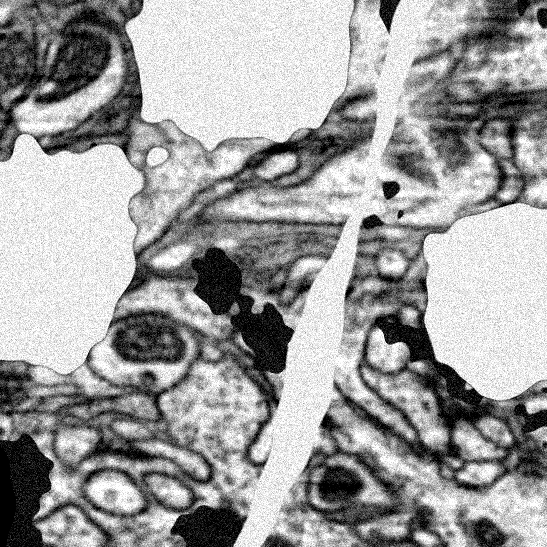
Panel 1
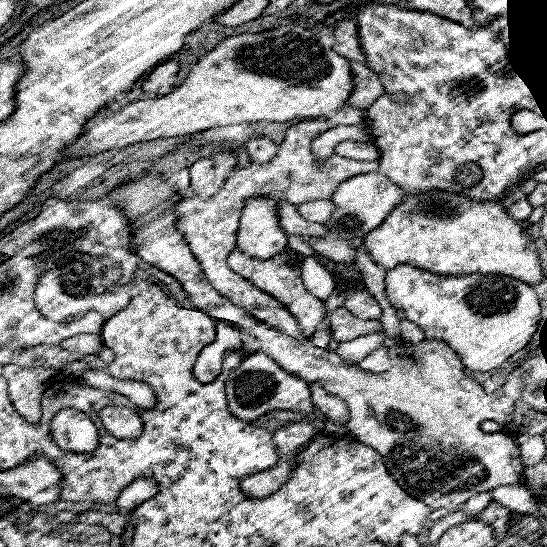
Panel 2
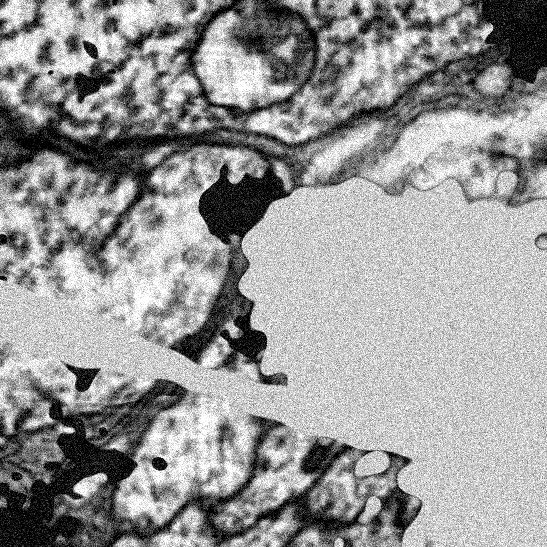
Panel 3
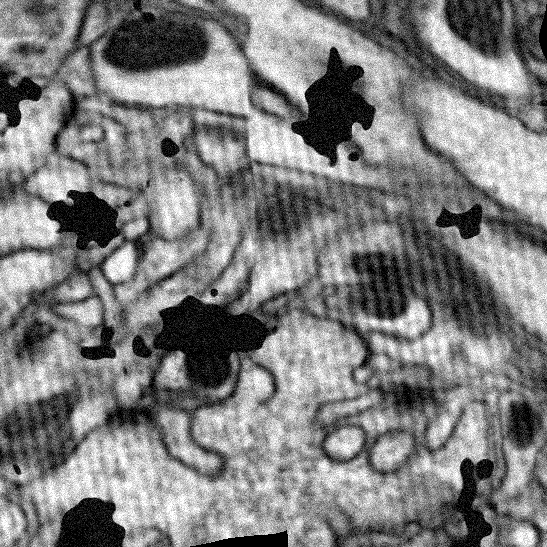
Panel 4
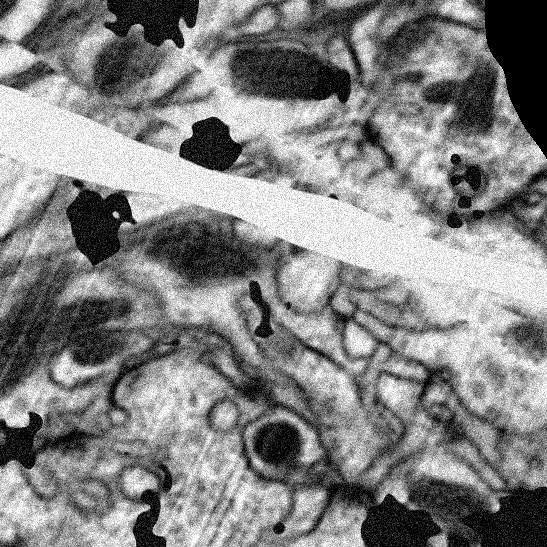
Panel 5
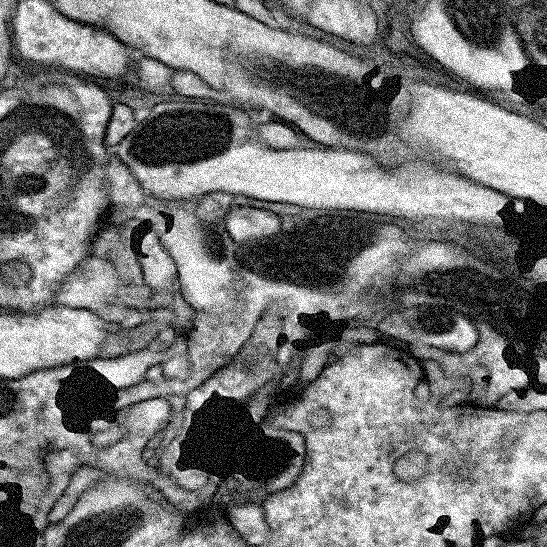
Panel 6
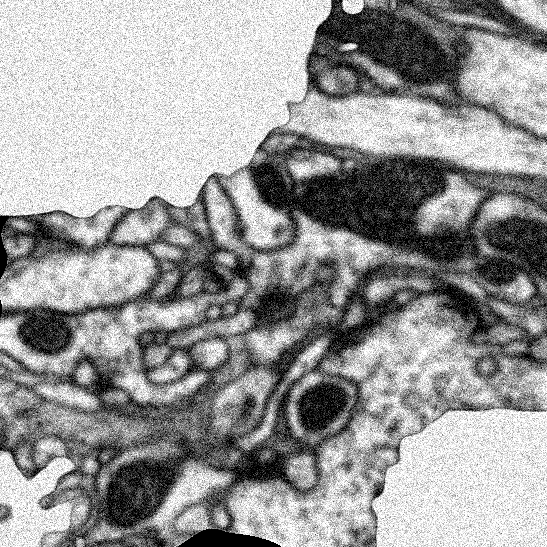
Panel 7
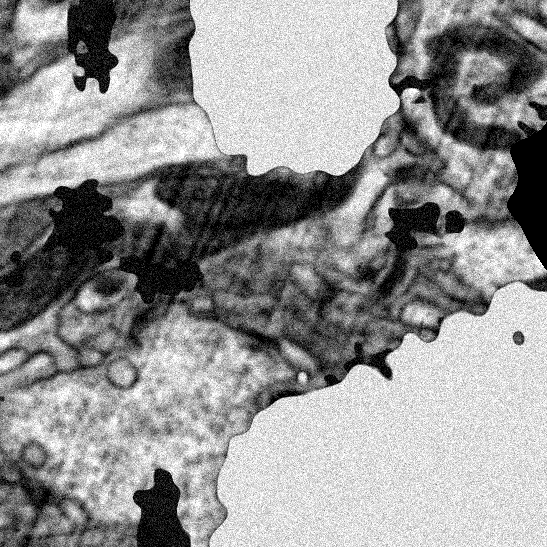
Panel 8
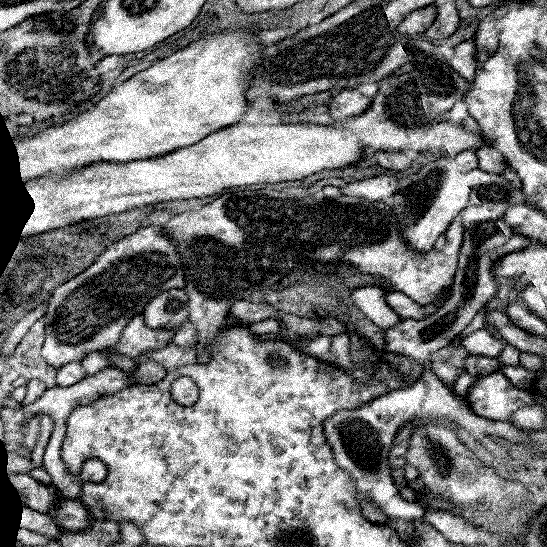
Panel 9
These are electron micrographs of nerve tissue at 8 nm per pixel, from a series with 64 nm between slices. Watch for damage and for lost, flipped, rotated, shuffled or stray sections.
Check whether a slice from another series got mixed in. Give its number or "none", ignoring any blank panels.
3

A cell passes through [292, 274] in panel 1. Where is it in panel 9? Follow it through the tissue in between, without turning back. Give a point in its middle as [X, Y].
[380, 189]

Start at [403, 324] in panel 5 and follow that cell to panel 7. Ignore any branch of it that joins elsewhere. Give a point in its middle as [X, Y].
[164, 286]

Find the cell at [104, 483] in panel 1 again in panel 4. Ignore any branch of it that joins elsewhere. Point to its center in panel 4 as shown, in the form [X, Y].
[393, 448]

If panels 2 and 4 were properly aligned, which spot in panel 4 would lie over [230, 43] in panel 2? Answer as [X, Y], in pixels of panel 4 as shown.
[207, 29]

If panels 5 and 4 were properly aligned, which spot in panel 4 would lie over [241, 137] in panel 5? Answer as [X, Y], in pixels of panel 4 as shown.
[219, 105]

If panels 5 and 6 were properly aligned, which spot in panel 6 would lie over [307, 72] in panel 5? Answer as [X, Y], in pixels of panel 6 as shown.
[155, 137]

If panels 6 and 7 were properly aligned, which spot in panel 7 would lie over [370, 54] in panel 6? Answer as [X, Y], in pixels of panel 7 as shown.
[438, 2]

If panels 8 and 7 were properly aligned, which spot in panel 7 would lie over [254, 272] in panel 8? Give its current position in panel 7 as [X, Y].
[352, 267]

